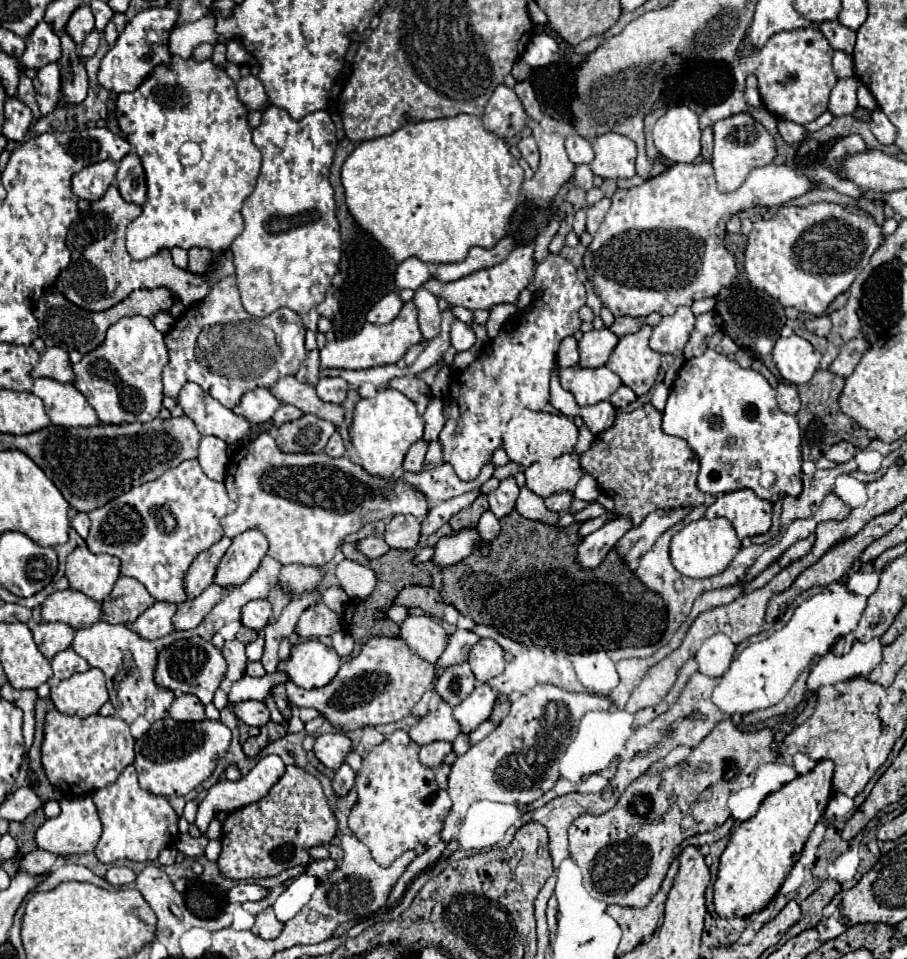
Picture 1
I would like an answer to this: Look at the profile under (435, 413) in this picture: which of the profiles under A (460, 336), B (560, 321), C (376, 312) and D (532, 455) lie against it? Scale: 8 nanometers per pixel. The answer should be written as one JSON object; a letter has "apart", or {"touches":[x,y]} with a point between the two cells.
{"A":"apart","B":{"touches":[444,418]},"C":"apart","D":"apart"}

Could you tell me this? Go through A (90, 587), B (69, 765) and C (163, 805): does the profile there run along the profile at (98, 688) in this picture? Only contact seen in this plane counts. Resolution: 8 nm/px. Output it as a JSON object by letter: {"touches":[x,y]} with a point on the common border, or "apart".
{"A":"apart","B":{"touches":[74,715]},"C":"apart"}

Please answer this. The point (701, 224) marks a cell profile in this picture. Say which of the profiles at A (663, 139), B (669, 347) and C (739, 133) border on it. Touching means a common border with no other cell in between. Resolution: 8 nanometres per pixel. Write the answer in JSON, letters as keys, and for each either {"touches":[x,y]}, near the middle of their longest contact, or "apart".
{"A":{"touches":[683,162]},"B":{"touches":[675,309]},"C":{"touches":[740,185]}}

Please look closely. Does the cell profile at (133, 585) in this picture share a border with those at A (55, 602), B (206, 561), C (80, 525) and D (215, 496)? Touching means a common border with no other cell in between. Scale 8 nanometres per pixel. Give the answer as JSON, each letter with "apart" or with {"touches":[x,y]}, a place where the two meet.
{"A":{"touches":[101,610]},"B":"apart","C":"apart","D":{"touches":[142,584]}}

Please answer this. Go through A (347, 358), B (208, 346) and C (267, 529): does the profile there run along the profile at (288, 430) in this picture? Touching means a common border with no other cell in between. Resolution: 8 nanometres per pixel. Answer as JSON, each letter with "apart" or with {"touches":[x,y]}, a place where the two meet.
{"A":"apart","B":"apart","C":{"touches":[293,452]}}

